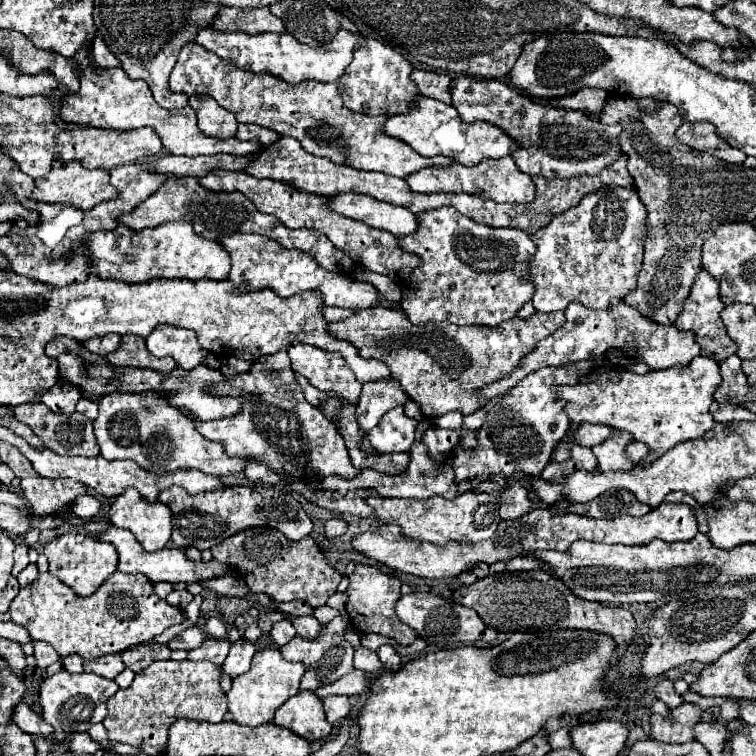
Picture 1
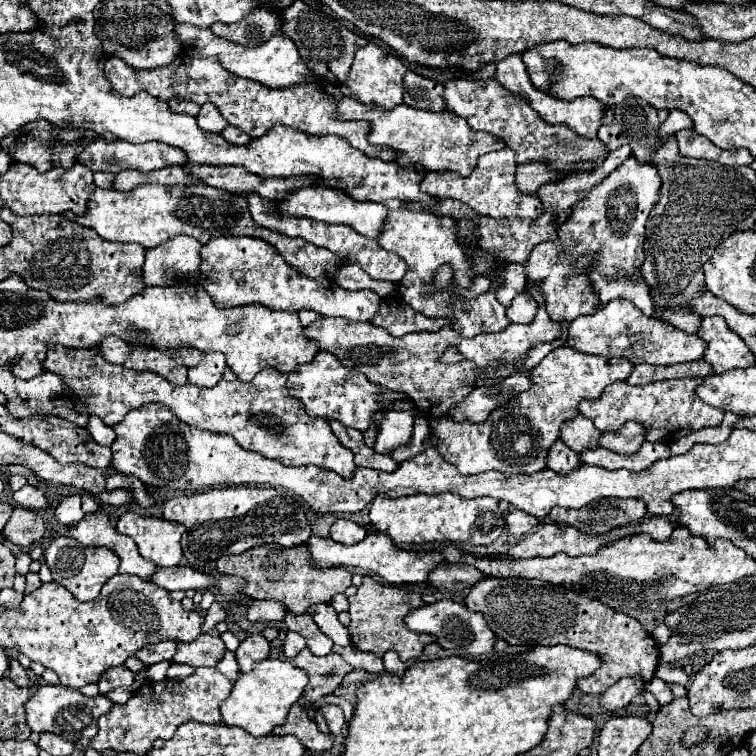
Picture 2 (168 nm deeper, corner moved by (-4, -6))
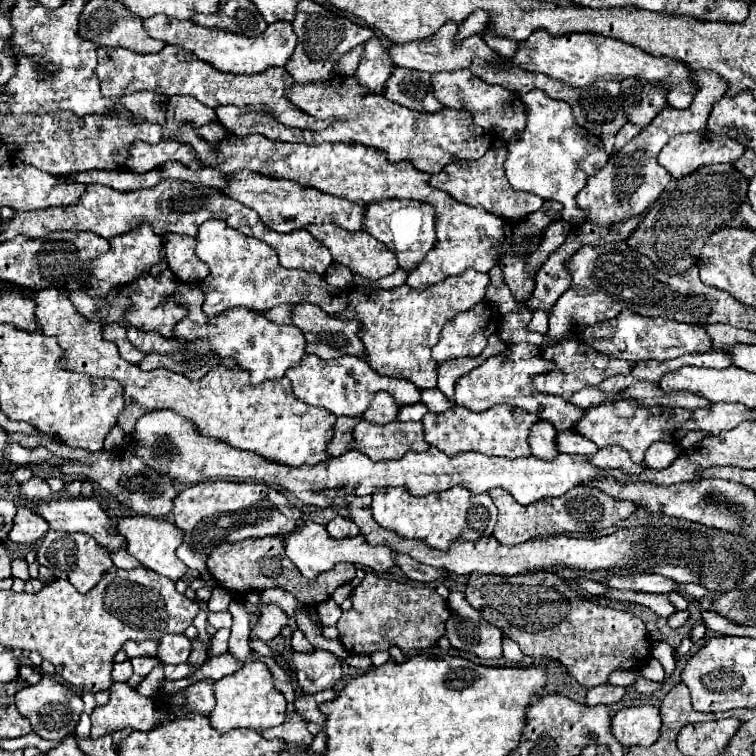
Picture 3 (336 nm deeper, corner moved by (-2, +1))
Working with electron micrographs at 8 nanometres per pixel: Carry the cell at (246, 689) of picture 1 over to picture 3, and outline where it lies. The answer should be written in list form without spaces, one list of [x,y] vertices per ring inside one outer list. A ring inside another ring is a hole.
[[[258,659],[252,663],[246,663],[236,673],[226,675],[220,681],[216,681],[214,699],[216,699],[216,707],[210,711],[208,719],[210,719],[210,725],[218,733],[228,733],[230,729],[236,729],[236,727],[262,731],[262,729],[280,725],[286,717],[286,699],[280,691],[274,689],[272,673]]]

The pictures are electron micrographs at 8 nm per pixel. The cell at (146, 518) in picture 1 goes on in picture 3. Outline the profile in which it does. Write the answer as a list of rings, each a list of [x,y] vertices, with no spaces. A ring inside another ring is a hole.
[[[126,517],[118,521],[118,531],[120,535],[126,537],[128,541],[128,553],[134,555],[146,569],[152,569],[172,581],[178,581],[186,575],[188,567],[176,557],[178,545],[184,541],[182,529],[174,527],[172,523],[164,519],[154,519],[154,517]]]

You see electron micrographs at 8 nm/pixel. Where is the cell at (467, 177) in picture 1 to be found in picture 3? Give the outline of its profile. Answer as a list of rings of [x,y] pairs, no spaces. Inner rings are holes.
[[[492,149],[476,161],[454,161],[454,163],[446,165],[440,173],[432,175],[430,185],[440,191],[446,191],[448,195],[452,195],[456,201],[460,201],[464,205],[470,205],[470,207],[482,205],[486,211],[490,211],[502,219],[522,219],[522,217],[538,211],[544,201],[542,201],[542,197],[536,197],[534,193],[516,191],[508,185],[508,179],[504,175],[506,157],[508,157],[506,149]]]

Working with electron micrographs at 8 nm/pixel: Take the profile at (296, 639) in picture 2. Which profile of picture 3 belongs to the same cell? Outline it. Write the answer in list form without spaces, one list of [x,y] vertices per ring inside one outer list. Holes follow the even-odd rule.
[[[296,629],[292,635],[292,649],[300,651],[300,653],[314,653],[316,651],[314,645],[306,639],[306,635],[300,629]]]

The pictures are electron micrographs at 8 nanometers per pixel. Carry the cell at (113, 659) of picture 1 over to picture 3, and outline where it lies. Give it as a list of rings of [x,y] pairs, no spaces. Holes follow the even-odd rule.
[[[124,661],[124,663],[116,663],[114,665],[114,669],[112,669],[112,679],[114,681],[122,681],[122,683],[126,683],[130,677],[132,677],[132,665],[130,665],[130,661]]]

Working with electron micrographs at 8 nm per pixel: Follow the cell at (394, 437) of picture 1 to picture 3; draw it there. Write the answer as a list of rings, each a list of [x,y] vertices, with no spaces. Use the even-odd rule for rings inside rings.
[[[420,401],[416,405],[406,405],[400,413],[398,413],[398,421],[422,421],[422,417],[428,413],[426,405],[422,405]]]

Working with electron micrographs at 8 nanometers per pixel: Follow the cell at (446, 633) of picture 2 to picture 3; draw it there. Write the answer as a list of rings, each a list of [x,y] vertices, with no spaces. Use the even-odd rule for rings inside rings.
[[[452,591],[448,607],[452,617],[446,623],[446,637],[454,649],[484,659],[502,657],[502,631],[484,621],[480,613],[468,605],[462,593]]]

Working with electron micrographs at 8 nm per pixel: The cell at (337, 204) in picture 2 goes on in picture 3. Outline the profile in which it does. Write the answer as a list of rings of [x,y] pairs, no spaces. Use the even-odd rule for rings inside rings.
[[[240,169],[240,173],[226,173],[226,177],[228,177],[228,185],[222,189],[222,193],[240,201],[242,205],[254,209],[260,215],[262,223],[268,229],[274,229],[278,233],[292,233],[292,231],[304,229],[306,225],[320,225],[320,223],[334,223],[352,233],[362,229],[364,205],[360,205],[360,203],[324,195],[318,189],[302,187],[294,181],[262,177],[248,169]]]

